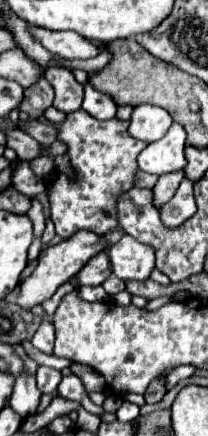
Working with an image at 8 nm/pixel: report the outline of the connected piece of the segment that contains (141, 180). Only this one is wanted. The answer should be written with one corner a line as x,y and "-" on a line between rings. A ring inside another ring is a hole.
137,170
135,180
133,180
133,184
135,184
137,188
153,188
155,182
157,182
157,176
153,176
153,174
145,174
145,172
141,172
141,170

